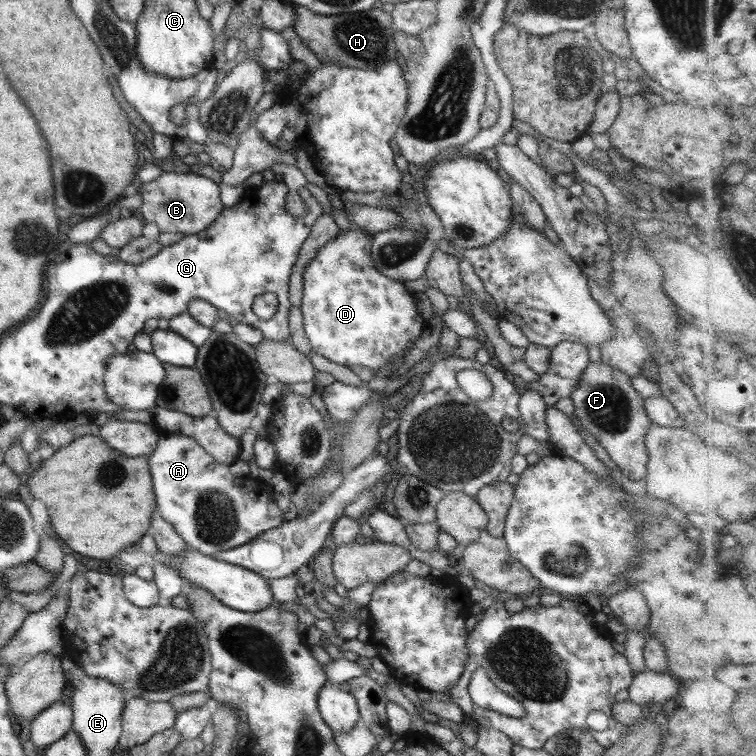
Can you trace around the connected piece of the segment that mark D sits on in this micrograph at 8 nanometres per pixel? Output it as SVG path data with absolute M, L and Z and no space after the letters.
M352 227L347 232L340 231L324 248L318 249L316 256L308 263L303 272L303 297L301 305L304 334L311 350L324 356L334 364L344 366L365 366L377 372L395 358L405 356L406 350L422 336L427 322L416 309L414 292L406 288L404 281L392 280L382 274L372 258L372 238L363 229Z

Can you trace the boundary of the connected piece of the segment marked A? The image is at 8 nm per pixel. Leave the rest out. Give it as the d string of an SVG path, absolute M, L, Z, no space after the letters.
M160 435L148 464L157 510L162 519L176 529L189 548L206 556L212 557L217 552L246 544L270 528L278 527L284 521L284 514L277 506L269 484L250 476L236 478L230 473L228 465L220 464L218 460L209 456L192 438L183 435Z

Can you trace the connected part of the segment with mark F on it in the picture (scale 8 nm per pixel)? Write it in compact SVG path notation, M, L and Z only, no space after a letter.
M590 361L569 397L582 427L596 438L629 480L641 481L646 477L649 455L645 437L652 422L645 409L645 398L632 387L630 379L612 365Z

